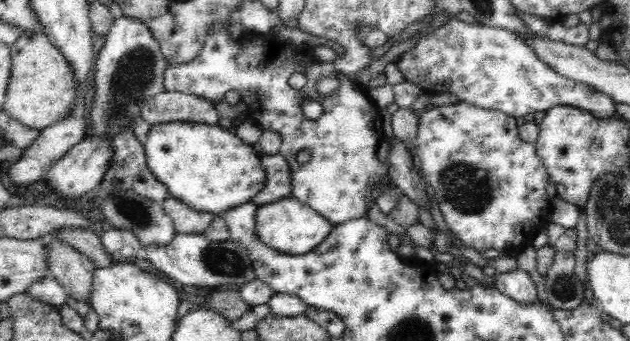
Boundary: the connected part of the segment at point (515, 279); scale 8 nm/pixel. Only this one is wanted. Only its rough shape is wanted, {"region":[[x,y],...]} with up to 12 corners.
{"region":[[520,268],[496,273],[494,286],[518,304],[537,301],[536,282]]}

